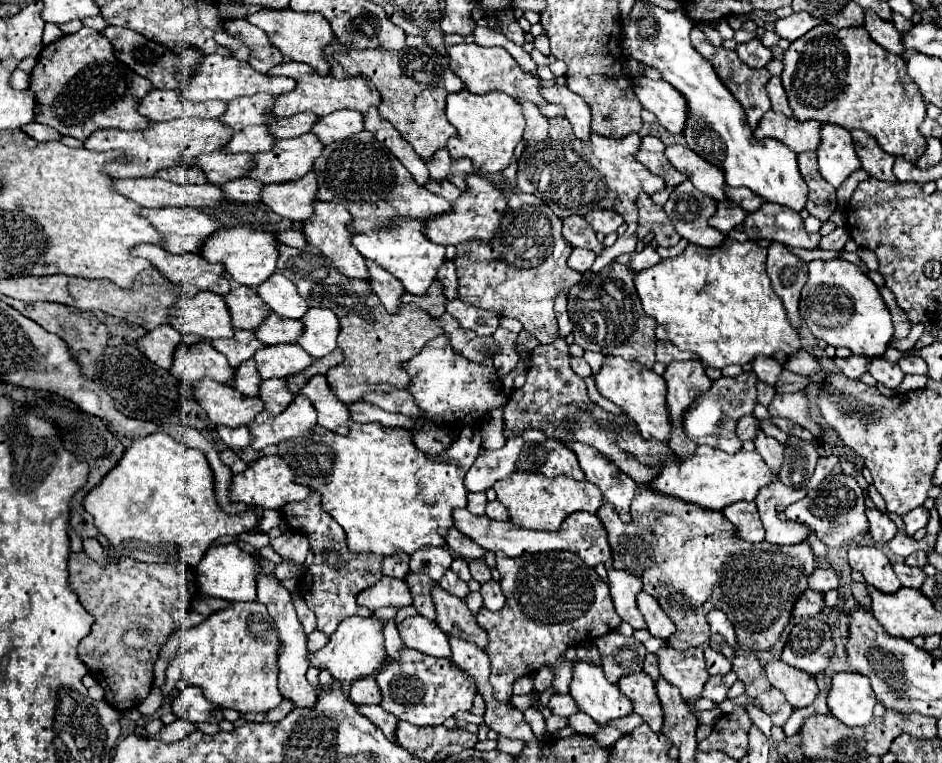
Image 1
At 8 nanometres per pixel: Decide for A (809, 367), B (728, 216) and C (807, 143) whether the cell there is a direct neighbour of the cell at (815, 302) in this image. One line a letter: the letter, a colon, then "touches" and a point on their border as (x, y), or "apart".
A: apart
B: apart
C: apart

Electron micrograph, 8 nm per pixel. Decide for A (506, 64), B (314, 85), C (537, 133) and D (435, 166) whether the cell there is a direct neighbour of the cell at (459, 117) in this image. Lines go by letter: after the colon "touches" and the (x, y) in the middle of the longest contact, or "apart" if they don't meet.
A: touches (491, 92)
B: apart
C: touches (524, 117)
D: touches (448, 153)

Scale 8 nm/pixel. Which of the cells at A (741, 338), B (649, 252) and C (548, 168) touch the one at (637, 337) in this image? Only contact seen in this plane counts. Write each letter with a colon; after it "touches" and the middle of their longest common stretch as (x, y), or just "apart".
A: touches (642, 306)
B: touches (626, 264)
C: touches (608, 263)

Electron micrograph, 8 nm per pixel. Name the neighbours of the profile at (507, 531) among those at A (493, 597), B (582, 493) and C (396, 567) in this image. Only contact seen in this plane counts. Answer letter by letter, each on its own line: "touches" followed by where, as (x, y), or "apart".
A: apart
B: touches (549, 530)
C: apart

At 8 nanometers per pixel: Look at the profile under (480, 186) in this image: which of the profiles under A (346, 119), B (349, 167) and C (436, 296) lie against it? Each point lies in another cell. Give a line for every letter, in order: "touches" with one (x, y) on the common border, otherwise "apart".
A: apart
B: touches (441, 214)
C: apart

